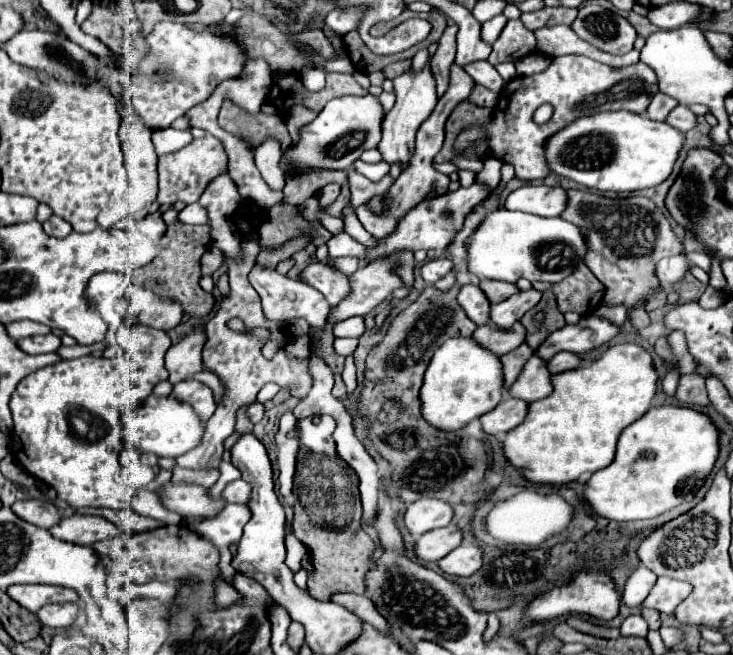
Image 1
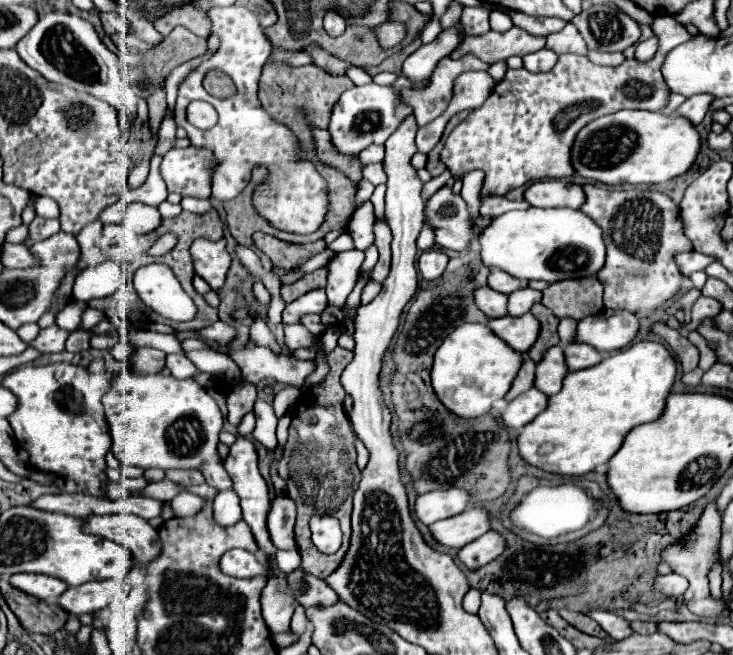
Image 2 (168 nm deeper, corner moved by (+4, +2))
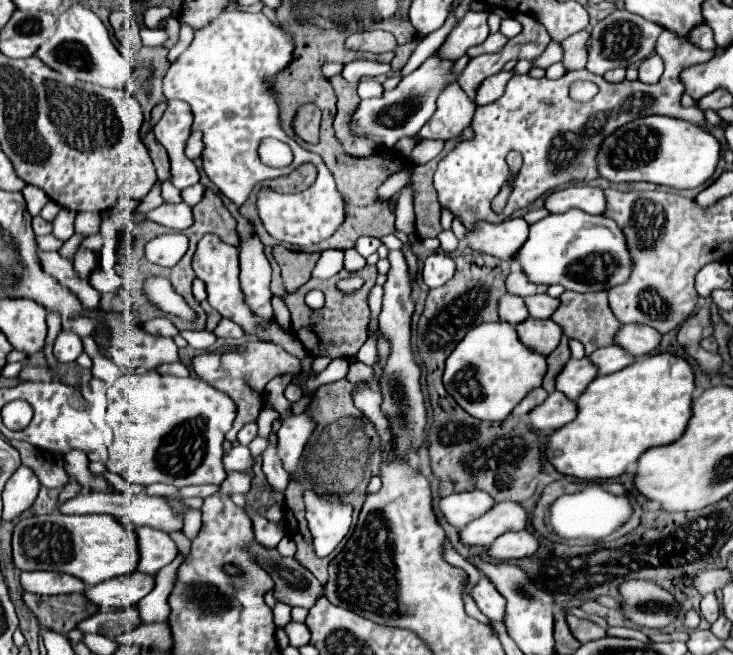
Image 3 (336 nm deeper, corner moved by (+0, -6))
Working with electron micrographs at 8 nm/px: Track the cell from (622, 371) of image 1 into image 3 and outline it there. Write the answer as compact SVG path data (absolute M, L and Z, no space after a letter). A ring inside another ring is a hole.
M669 352L639 358L619 372L597 376L577 400L577 418L551 434L547 458L567 476L585 480L617 478L649 448L667 446L681 438L693 416L693 392L695 374L691 364Z

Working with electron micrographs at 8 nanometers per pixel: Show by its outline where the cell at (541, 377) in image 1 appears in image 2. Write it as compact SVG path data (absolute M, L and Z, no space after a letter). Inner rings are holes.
M561 346L549 348L543 358L537 362L535 368L535 388L539 392L545 392L547 396L557 394L561 390L561 380L569 370L565 368L563 356L561 356Z

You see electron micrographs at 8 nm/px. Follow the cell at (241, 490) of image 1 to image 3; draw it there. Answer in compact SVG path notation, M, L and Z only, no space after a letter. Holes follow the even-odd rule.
M155 370L137 376L125 374L107 390L107 422L113 428L113 444L109 446L105 468L127 478L131 484L149 486L155 482L171 484L175 488L193 486L193 484L221 484L227 476L221 456L225 432L231 430L231 424L237 416L235 402L221 390L205 384L197 376L161 376Z

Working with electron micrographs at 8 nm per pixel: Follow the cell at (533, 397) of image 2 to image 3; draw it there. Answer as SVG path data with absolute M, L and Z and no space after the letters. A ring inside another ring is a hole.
M553 392L547 396L543 404L533 408L529 420L535 430L559 430L561 426L569 424L577 416L577 402L569 400L563 392Z

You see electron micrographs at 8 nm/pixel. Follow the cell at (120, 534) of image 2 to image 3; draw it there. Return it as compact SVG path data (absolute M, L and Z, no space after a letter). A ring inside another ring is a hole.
M143 526L137 528L137 538L139 538L139 552L141 552L141 560L139 560L141 572L157 574L163 566L171 564L179 554L169 534L161 530Z

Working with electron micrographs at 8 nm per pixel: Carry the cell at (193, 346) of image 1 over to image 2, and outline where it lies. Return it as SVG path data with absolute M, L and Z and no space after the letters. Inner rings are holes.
M175 352L167 356L167 368L175 378L193 378L197 374L195 364L185 356L185 352Z

